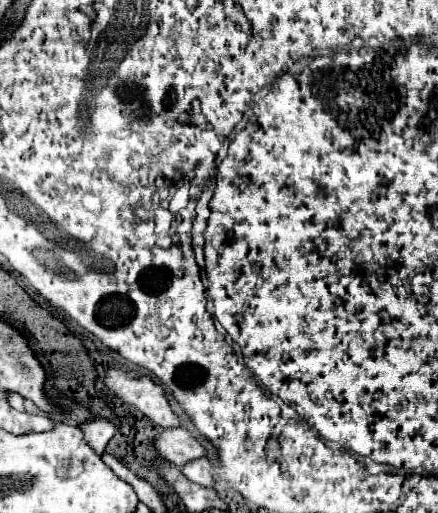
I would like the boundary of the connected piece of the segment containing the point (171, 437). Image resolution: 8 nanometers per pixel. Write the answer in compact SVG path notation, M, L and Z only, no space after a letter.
M181 427L165 429L161 435L157 435L151 441L151 445L165 461L177 467L205 455L205 447L187 429L181 429Z

